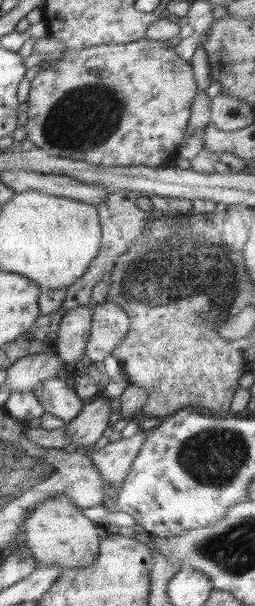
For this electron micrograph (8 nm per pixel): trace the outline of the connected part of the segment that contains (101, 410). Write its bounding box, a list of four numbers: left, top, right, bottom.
[66,398,110,447]

